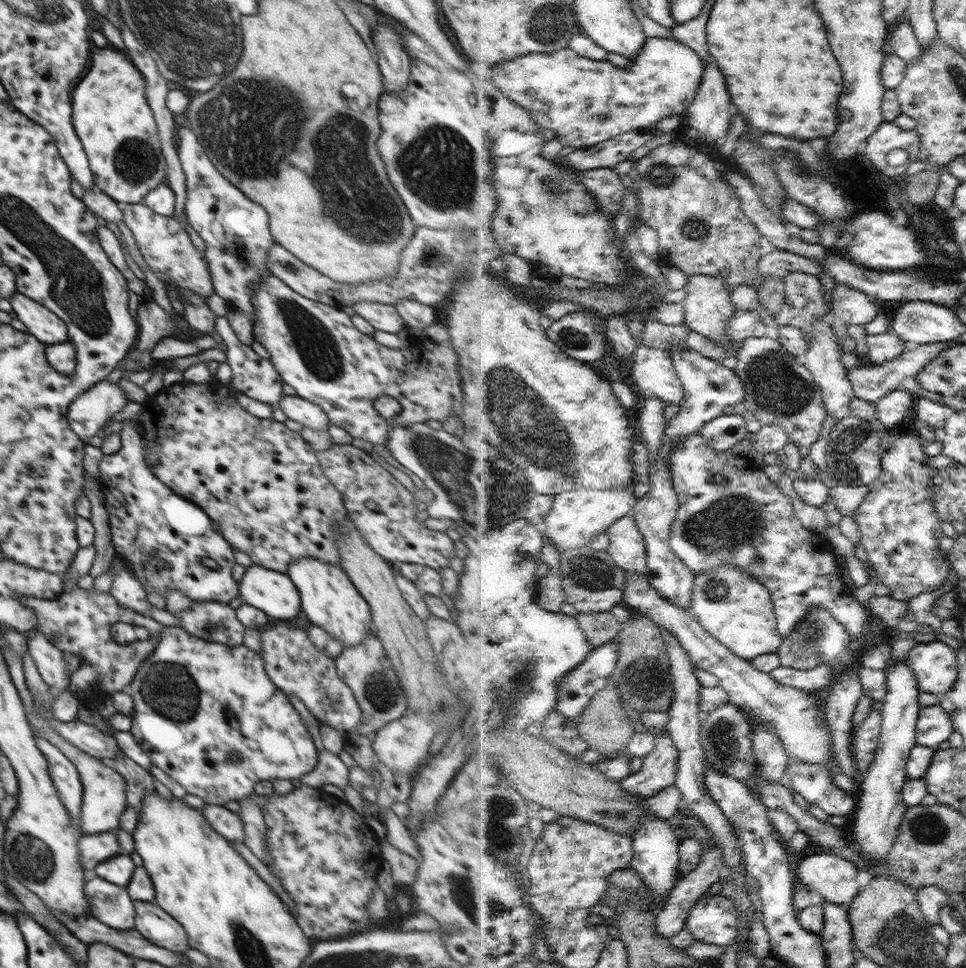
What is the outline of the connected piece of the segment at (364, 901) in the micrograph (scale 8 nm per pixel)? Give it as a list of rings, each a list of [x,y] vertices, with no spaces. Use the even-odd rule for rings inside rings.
[[[304,784],[294,787],[287,794],[270,795],[262,811],[266,825],[266,848],[271,854],[267,868],[294,900],[299,916],[297,922],[306,935],[330,940],[368,930],[372,919],[368,914],[368,904],[371,892],[378,888],[376,878],[384,858],[381,855],[383,839],[367,825],[364,815],[356,812],[345,799]]]

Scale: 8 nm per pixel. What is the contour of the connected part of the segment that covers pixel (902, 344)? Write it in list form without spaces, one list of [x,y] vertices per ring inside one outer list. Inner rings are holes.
[[[892,329],[885,333],[868,335],[867,340],[870,363],[876,365],[886,364],[906,351],[906,341]]]

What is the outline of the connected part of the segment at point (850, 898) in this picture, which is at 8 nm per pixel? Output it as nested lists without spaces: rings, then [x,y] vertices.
[[[836,854],[809,855],[796,869],[798,885],[824,896],[826,901],[852,904],[862,892],[858,874],[862,869],[851,859]]]

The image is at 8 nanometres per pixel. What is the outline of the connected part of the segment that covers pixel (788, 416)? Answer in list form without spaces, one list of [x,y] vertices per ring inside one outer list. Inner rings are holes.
[[[766,335],[762,338],[748,337],[743,344],[736,371],[746,383],[747,393],[745,405],[756,418],[766,425],[782,425],[790,434],[792,441],[798,446],[812,446],[820,440],[826,418],[829,412],[823,397],[822,385],[817,381],[814,373],[803,364],[803,359],[798,359],[785,346],[781,339],[771,338]]]

